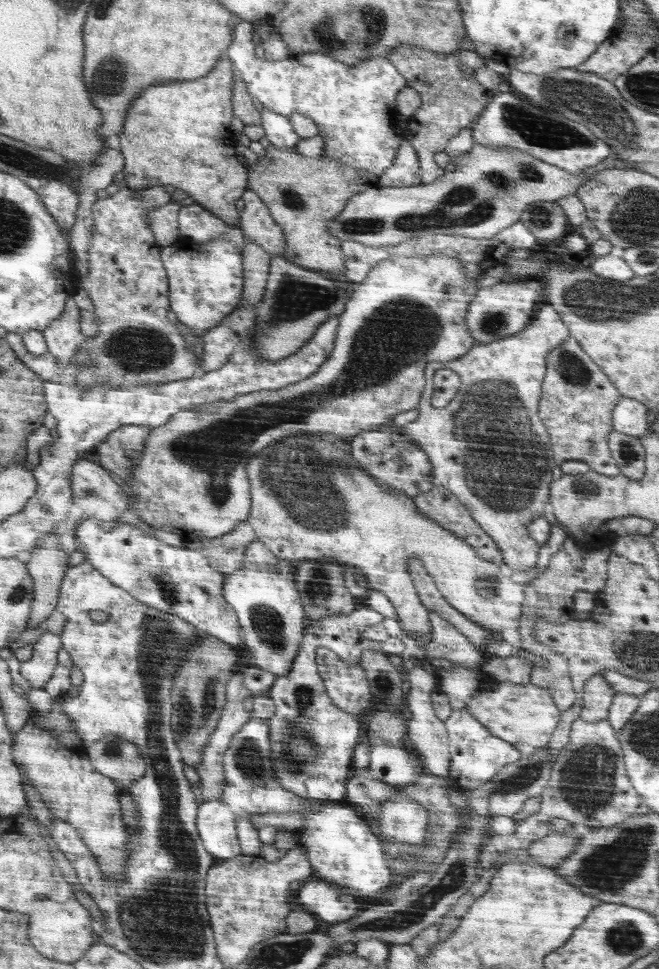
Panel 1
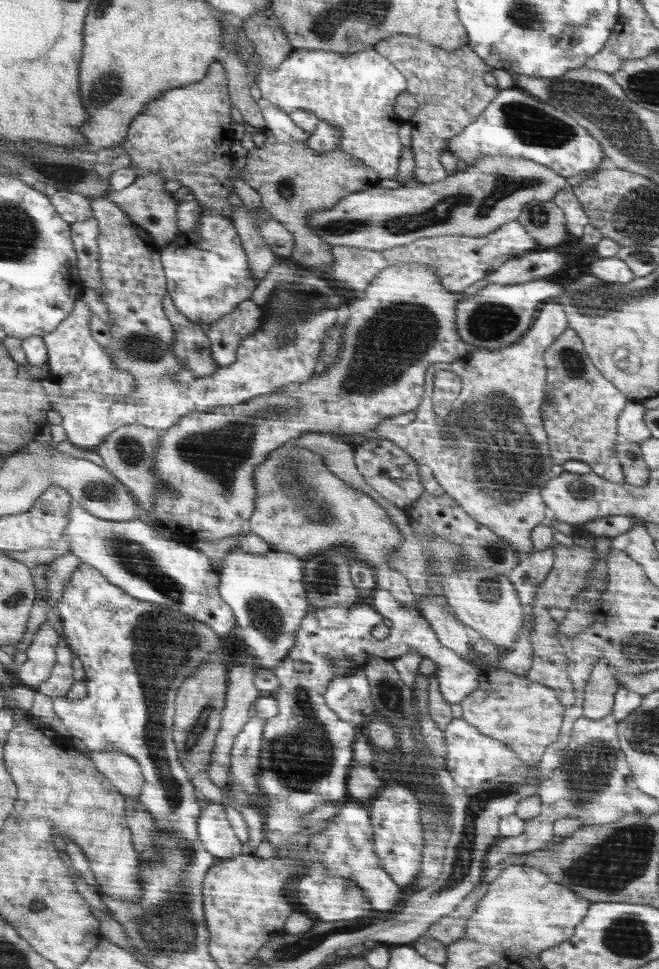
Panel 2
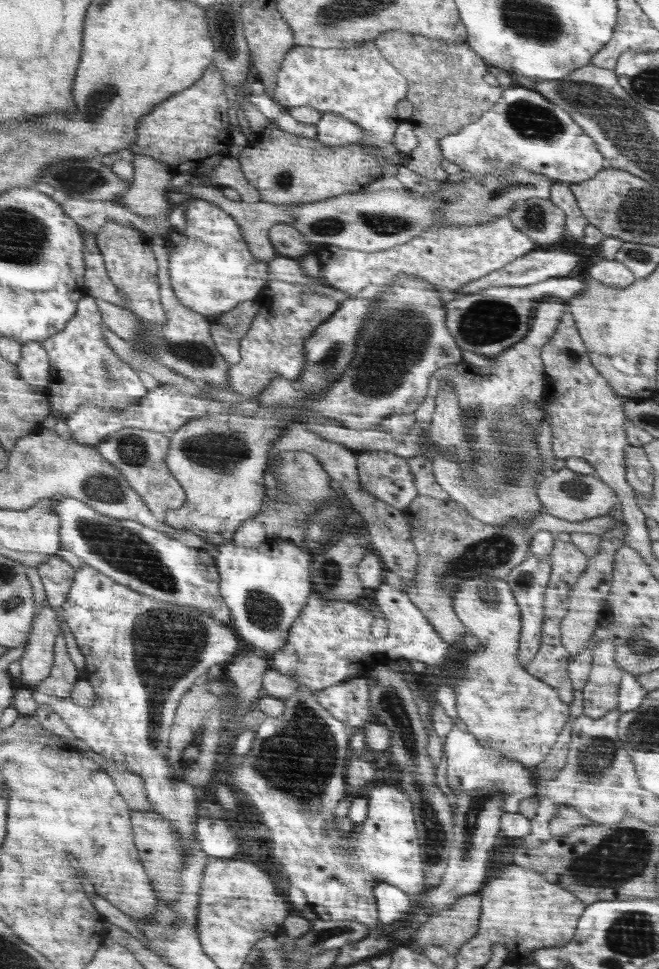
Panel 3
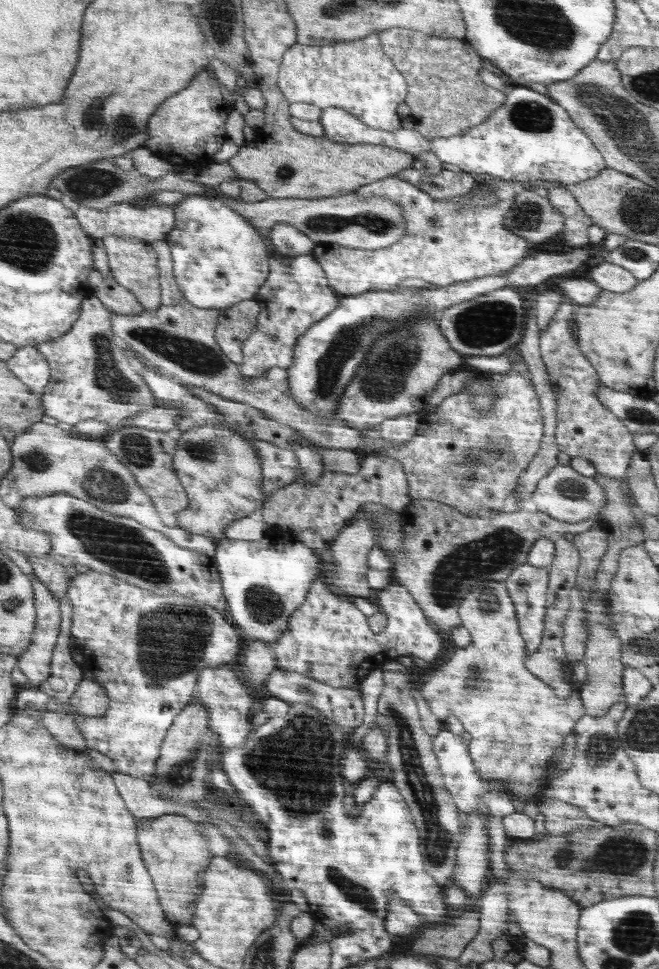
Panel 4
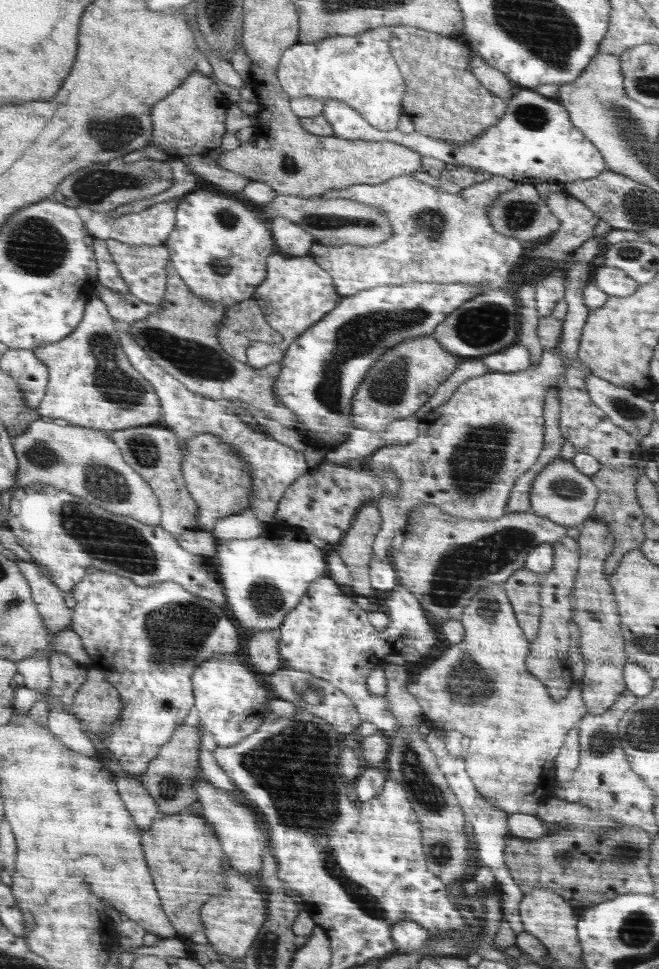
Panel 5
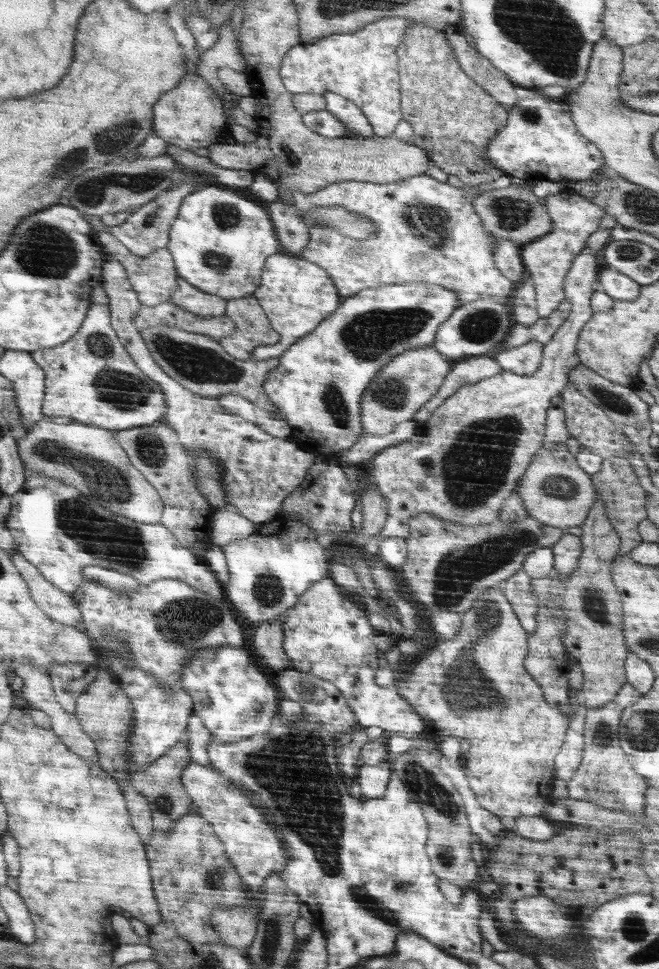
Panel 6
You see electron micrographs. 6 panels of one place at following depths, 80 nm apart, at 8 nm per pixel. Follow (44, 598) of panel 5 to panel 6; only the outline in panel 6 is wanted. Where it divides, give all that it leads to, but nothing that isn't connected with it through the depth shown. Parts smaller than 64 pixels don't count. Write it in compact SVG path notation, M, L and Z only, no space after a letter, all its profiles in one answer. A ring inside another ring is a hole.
M14 553L12 559L26 584L29 584L33 599L52 620L72 627L78 627L78 624L83 622L82 608L72 593L64 592L46 580L41 572L20 553Z

